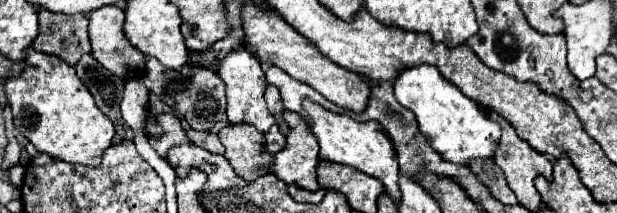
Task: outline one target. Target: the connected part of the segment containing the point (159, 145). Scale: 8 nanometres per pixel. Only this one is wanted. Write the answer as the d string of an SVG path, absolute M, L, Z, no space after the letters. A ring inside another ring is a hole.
M159 115L157 121L161 123L165 135L161 135L159 139L149 139L151 145L157 149L159 155L167 155L167 149L173 145L181 145L181 143L189 143L189 137L185 135L185 131L181 129L181 123L175 115Z

